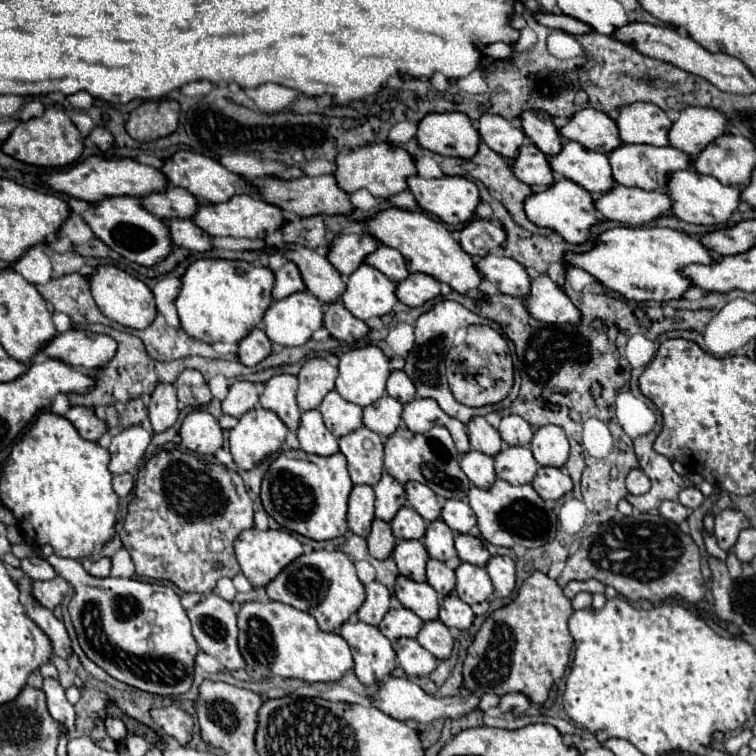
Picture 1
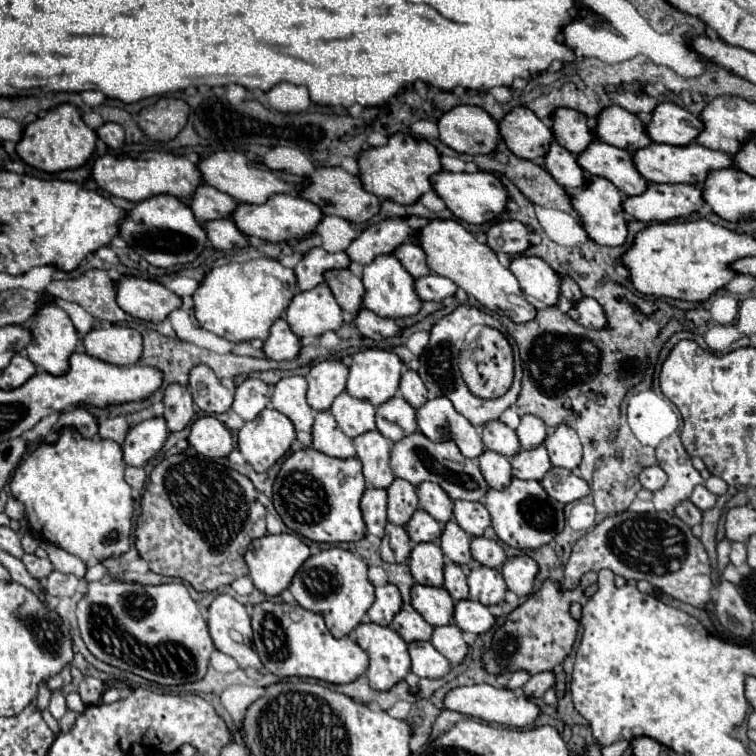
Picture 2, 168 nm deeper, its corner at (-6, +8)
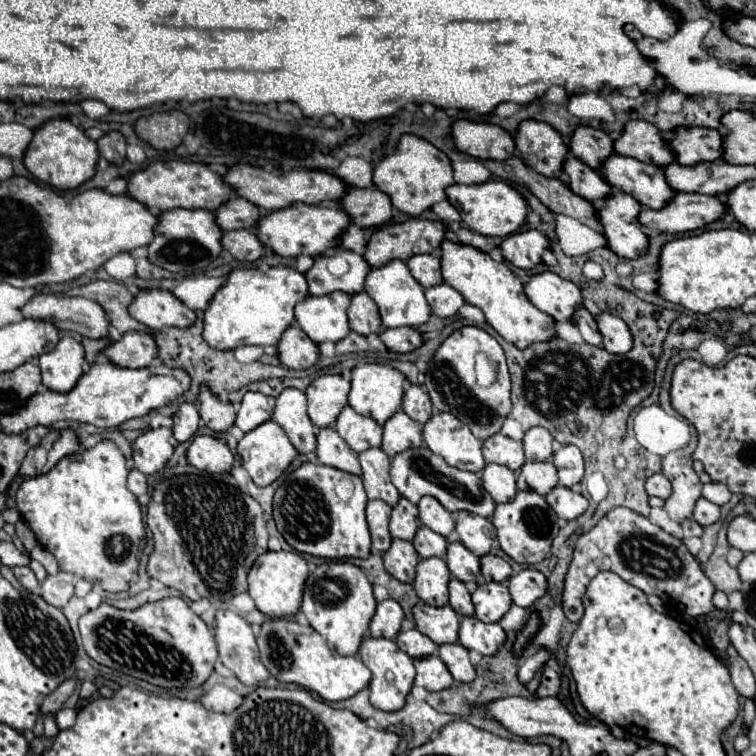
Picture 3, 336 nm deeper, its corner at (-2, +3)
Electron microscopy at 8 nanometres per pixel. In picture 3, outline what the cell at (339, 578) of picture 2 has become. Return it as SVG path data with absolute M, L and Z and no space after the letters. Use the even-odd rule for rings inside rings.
M324 561L306 579L302 595L302 611L308 623L328 641L328 645L342 653L358 653L358 645L368 631L370 617L374 615L376 599L372 595L372 585L364 571L348 561Z

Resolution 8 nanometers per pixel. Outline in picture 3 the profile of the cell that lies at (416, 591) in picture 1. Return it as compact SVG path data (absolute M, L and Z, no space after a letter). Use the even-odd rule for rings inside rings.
M416 603L412 609L416 627L426 633L434 643L442 645L446 641L458 641L458 613L450 605L432 607L426 603Z

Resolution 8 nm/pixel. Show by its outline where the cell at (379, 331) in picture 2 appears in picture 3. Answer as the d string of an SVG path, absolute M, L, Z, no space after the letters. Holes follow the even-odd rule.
M398 327L398 329L382 329L378 335L380 341L394 353L408 353L422 343L422 335L412 327Z

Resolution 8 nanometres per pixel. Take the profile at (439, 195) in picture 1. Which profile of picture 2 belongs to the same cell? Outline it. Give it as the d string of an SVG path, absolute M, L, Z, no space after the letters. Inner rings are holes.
M438 172L432 178L432 186L436 190L436 194L446 202L448 210L452 210L452 214L468 224L486 224L486 222L494 222L498 216L502 216L506 212L506 202L508 202L508 190L506 186L500 182L498 176L494 176L492 172L476 172L476 174L454 174L454 172Z

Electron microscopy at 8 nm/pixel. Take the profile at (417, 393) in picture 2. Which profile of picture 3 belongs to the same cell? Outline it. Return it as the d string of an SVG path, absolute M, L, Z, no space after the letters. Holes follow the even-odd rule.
M410 385L406 391L404 391L404 397L402 397L402 409L404 413L418 421L418 423L426 423L432 415L432 405L430 405L430 397L428 393L418 387L418 385Z

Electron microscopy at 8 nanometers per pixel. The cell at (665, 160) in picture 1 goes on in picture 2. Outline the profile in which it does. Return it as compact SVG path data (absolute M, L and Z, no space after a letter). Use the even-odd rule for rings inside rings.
M696 142L688 144L686 148L674 148L670 144L650 144L648 148L636 150L634 162L638 172L648 180L648 182L680 182L680 184L704 184L706 176L712 170L722 170L734 166L734 158L726 152L710 150L706 146L700 146Z

